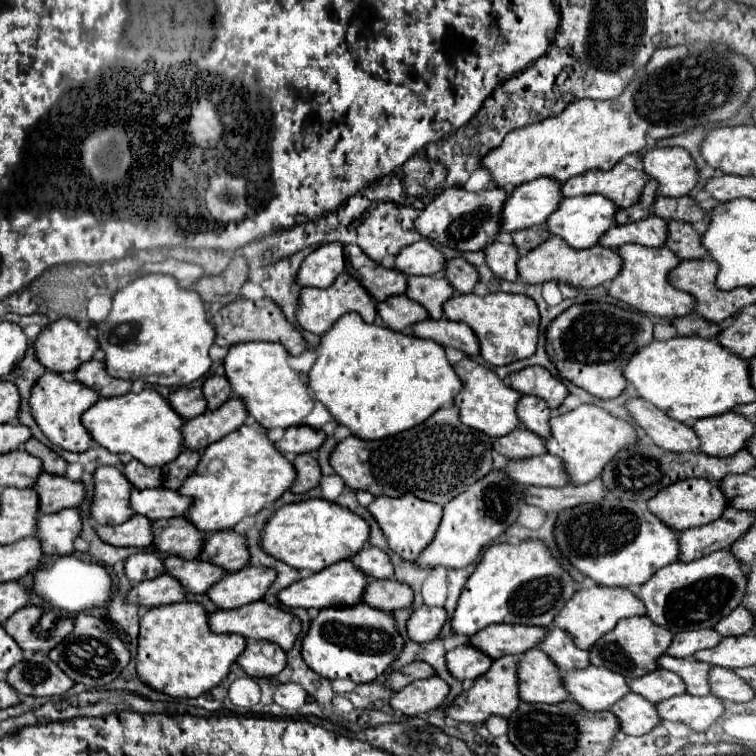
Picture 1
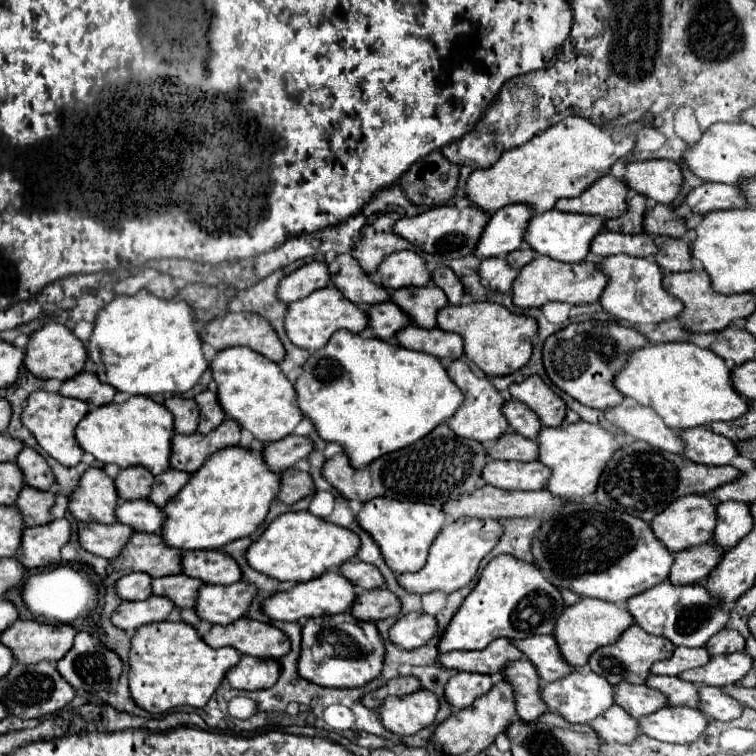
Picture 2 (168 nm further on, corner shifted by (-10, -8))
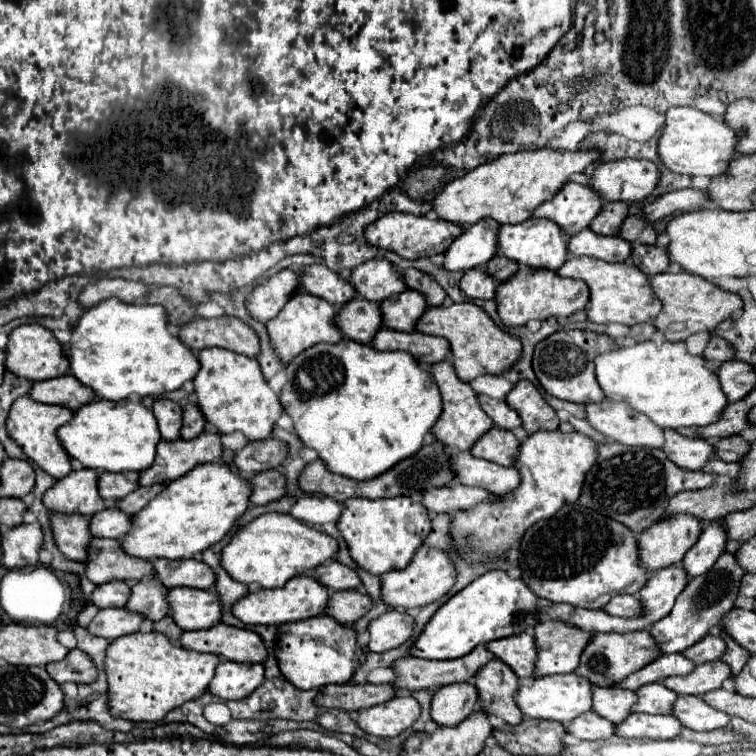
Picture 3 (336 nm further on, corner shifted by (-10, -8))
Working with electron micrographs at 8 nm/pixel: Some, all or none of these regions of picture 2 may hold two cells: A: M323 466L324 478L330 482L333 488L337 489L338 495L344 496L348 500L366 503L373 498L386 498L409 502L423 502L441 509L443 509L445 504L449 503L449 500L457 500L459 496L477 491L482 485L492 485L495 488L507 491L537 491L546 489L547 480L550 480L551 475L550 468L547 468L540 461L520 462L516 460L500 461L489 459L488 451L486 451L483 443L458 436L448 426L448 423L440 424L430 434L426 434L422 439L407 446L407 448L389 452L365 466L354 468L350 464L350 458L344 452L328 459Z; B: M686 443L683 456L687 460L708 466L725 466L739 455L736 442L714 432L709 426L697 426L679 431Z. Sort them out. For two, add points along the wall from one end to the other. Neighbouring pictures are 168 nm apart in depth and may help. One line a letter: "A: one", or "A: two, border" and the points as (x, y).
A: two, border (489, 459), (481, 469), (481, 477), (485, 484)
B: one

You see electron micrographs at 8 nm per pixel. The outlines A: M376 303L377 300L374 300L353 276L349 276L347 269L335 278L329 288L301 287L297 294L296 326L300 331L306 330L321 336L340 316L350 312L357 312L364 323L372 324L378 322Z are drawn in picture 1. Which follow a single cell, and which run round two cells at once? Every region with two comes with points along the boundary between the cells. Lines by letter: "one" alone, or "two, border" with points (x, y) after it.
A: one

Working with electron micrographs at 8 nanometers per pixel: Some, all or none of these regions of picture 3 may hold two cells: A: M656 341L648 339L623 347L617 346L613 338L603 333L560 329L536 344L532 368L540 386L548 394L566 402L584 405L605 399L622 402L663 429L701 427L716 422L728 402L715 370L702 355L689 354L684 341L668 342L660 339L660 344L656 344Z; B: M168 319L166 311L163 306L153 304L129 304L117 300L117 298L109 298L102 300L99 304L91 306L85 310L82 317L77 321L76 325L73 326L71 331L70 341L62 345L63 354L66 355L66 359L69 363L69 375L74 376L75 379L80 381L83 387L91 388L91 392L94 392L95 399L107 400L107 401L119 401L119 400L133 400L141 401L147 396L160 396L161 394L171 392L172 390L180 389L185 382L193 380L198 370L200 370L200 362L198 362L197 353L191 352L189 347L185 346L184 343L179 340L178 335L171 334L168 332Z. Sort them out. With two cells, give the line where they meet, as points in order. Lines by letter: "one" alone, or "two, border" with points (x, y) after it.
A: two, border (616, 345), (614, 349), (600, 353), (594, 359), (595, 380), (605, 398)
B: one

